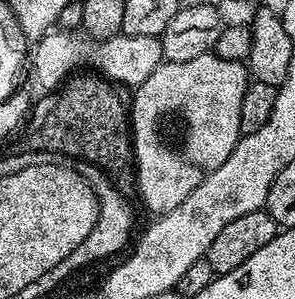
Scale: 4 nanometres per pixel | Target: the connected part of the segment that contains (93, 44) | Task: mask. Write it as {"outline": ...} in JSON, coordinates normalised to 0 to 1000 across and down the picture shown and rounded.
{"outline":[[[190,94],[119,144],[102,181],[102,234],[108,221],[122,274],[149,308],[186,304],[234,251],[275,227],[308,227],[410,291],[458,294],[478,288],[495,254],[532,234],[553,204],[549,147],[522,120],[441,120],[410,107],[383,127],[332,130],[302,127],[271,107]]]}

